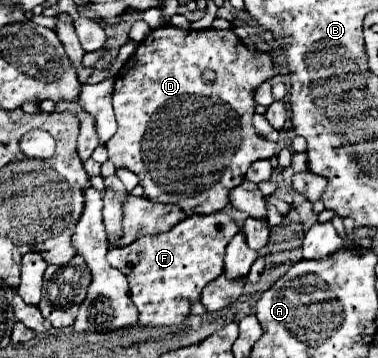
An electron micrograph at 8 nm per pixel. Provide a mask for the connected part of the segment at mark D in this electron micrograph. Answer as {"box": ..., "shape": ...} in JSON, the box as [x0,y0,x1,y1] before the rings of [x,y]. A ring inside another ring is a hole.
{"box":[104,26,276,214],"shape":[[[164,26],[164,28],[156,28],[148,34],[146,40],[142,40],[138,44],[138,52],[134,52],[128,62],[122,66],[122,70],[116,74],[116,86],[114,86],[114,114],[116,114],[116,122],[118,122],[118,130],[116,134],[104,144],[108,150],[108,158],[116,164],[116,168],[128,168],[132,170],[138,178],[140,178],[140,186],[144,188],[144,194],[148,198],[152,198],[154,202],[168,202],[168,204],[178,204],[182,210],[190,210],[186,214],[212,214],[222,210],[228,204],[228,190],[232,186],[238,186],[244,180],[244,174],[248,170],[248,166],[254,160],[260,158],[272,158],[276,154],[276,144],[258,136],[254,126],[252,126],[252,116],[254,116],[254,92],[262,82],[272,80],[276,74],[276,64],[272,60],[270,52],[248,52],[248,48],[242,42],[236,42],[236,46],[232,46],[232,30],[184,30],[184,28],[174,28],[174,26]],[[206,70],[212,70],[216,74],[216,78],[212,82],[206,82],[202,78],[202,74]]]}

